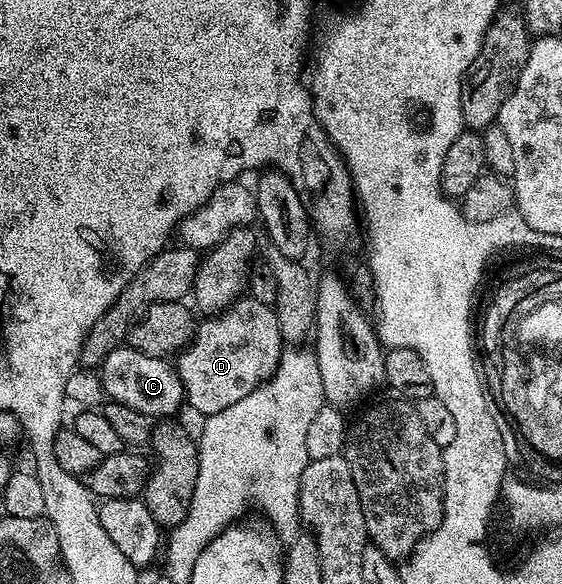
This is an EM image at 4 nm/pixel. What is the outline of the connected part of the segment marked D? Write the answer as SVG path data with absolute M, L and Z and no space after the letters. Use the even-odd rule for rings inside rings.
M249 294L235 300L226 311L203 320L206 321L197 325L193 340L177 353L176 367L178 377L182 379L185 403L191 404L199 412L199 417L205 418L240 402L240 398L252 394L254 388L273 376L282 361L284 341L273 307Z

